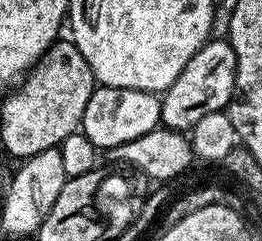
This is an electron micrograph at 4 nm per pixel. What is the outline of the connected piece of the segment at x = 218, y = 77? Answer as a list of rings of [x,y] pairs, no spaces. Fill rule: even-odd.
[[[210,39],[182,67],[182,75],[174,79],[174,83],[163,94],[160,102],[160,120],[163,128],[177,131],[191,130],[202,115],[210,115],[227,110],[236,93],[236,56],[234,47],[226,39]]]

